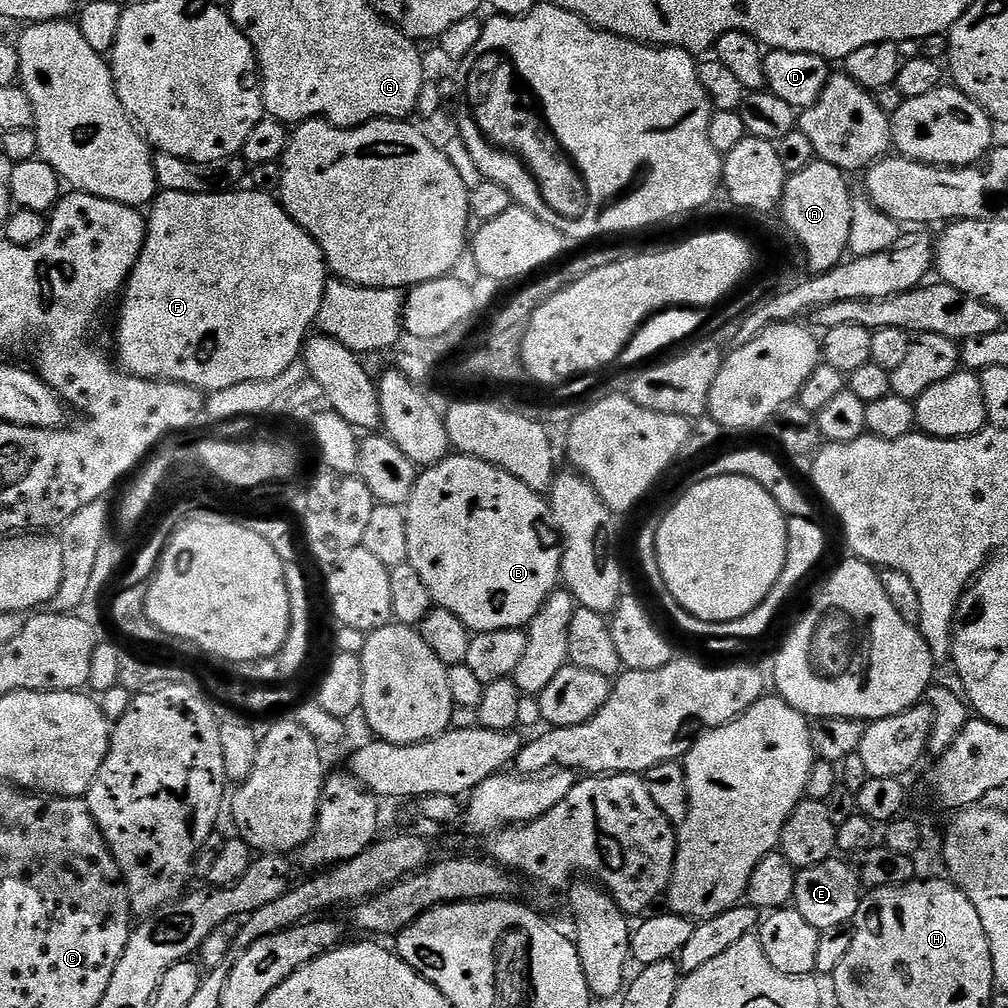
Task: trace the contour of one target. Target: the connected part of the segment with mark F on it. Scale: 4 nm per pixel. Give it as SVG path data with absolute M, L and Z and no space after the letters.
M233 190L218 194L178 194L161 191L157 195L150 208L152 217L149 215L146 220L148 239L144 242L144 250L131 276L128 277L126 289L122 294L124 305L120 308L120 329L116 332L116 344L120 347L119 363L129 376L137 376L143 380L166 380L170 384L185 384L198 389L201 394L211 394L238 386L239 383L276 379L301 359L304 345L317 323L323 292L330 279L328 263L324 261L322 250L314 242L314 238L293 222L291 214L275 195L259 190L244 191Z

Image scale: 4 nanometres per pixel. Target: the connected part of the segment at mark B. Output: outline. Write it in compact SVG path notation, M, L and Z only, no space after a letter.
M449 454L442 462L427 465L417 475L412 496L404 508L404 517L406 518L406 543L410 545L408 563L414 566L414 570L418 570L418 578L422 578L426 590L430 590L433 605L450 610L450 614L458 617L473 633L524 628L531 624L540 607L548 601L553 592L557 591L558 585L561 583L562 541L560 533L556 530L556 523L552 520L551 503L541 493L530 490L530 486L526 486L526 482L518 482L518 478L514 478L514 474L506 474L506 470L502 470L490 462L482 462L473 456Z

